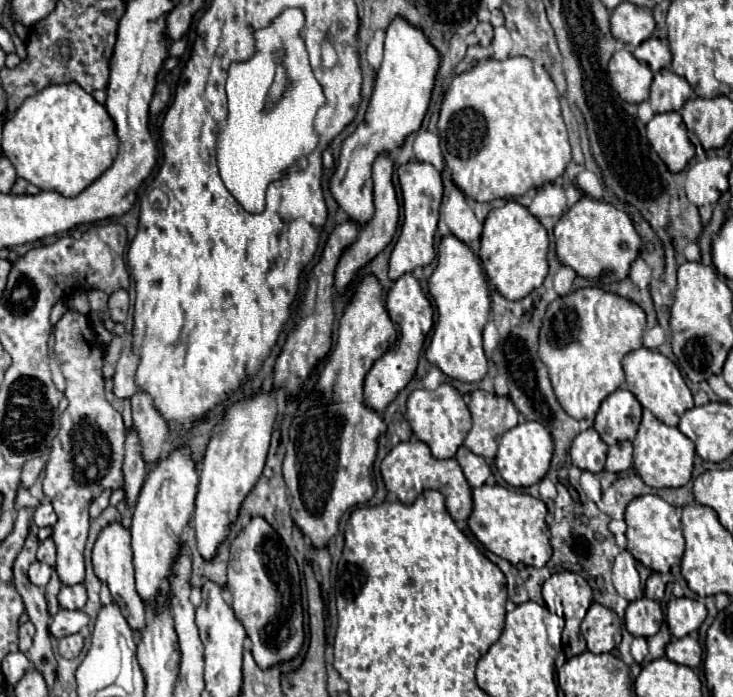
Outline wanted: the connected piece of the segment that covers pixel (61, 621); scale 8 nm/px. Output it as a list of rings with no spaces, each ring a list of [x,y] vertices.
[[[60,609],[50,623],[50,635],[56,639],[62,639],[66,635],[78,633],[82,627],[88,625],[88,615],[84,611],[68,611],[68,609]]]

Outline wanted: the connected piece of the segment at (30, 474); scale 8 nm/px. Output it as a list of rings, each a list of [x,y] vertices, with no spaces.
[[[34,457],[34,459],[24,463],[24,467],[22,467],[22,487],[24,489],[34,485],[34,481],[38,479],[42,467],[44,467],[44,459],[42,457]]]

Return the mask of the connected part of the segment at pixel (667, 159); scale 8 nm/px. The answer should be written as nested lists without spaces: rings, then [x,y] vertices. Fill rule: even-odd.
[[[656,113],[646,125],[646,137],[672,173],[682,171],[694,157],[694,145],[688,141],[680,113]]]

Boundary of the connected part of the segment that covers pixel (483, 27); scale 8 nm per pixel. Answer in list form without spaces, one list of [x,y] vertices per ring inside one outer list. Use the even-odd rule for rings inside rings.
[[[478,23],[478,27],[476,27],[474,33],[480,39],[480,45],[482,47],[488,47],[490,45],[490,41],[492,41],[492,25],[490,23]]]

